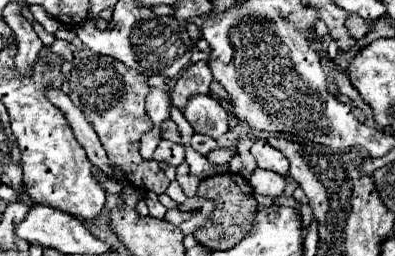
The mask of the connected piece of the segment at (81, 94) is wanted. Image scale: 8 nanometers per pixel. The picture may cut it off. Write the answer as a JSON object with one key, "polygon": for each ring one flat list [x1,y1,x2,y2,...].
{"polygon":[[91,54,83,58,79,66,73,68,69,84,71,100,85,114,87,122,97,132,107,152,109,164,121,170,121,174,129,178,131,186,141,188,145,192,163,194,169,186,165,172,155,160,143,160,139,154,141,136,153,128,153,122,145,110,145,98,149,94,147,78,141,72,127,68,123,62,117,62,115,58]]}

